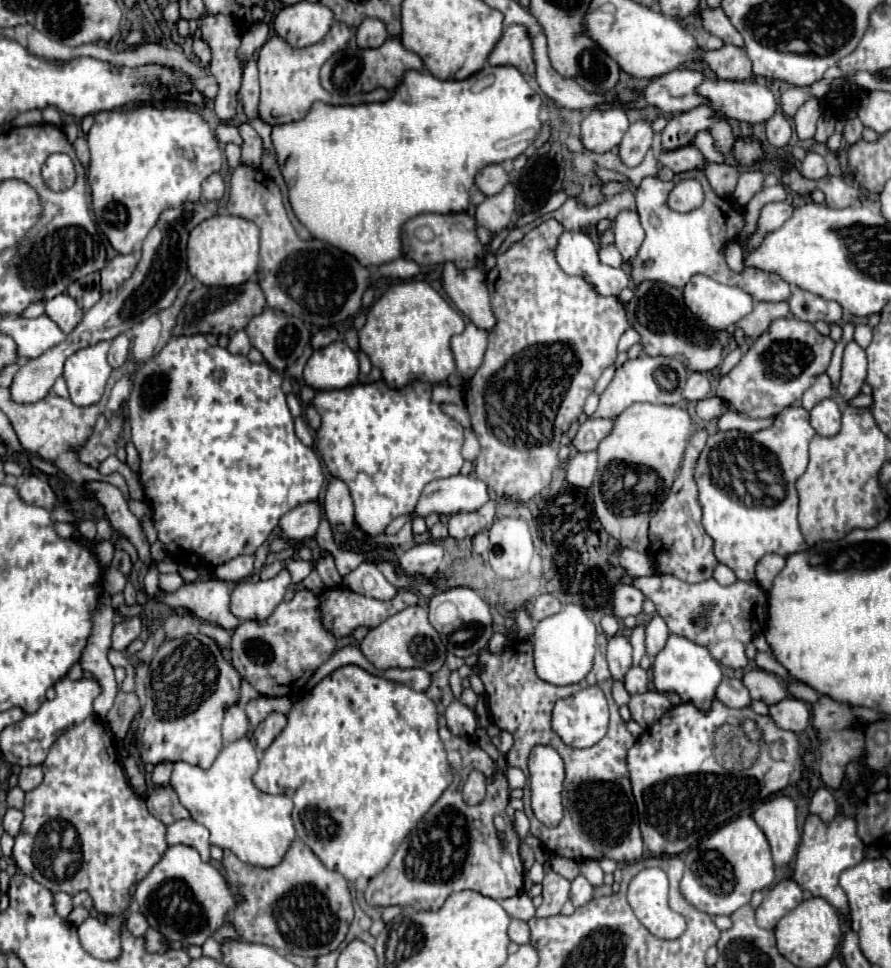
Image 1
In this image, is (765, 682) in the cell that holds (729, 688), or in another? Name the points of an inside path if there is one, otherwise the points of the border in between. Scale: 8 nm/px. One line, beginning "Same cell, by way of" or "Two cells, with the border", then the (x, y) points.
Two cells, with the border (741, 677), (742, 683), (744, 683), (745, 688), (748, 688), (749, 696), (753, 700)

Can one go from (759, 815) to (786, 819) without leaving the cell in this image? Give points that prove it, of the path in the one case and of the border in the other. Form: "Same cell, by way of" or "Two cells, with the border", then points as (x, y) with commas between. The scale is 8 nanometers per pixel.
Same cell, by way of (770, 809)

